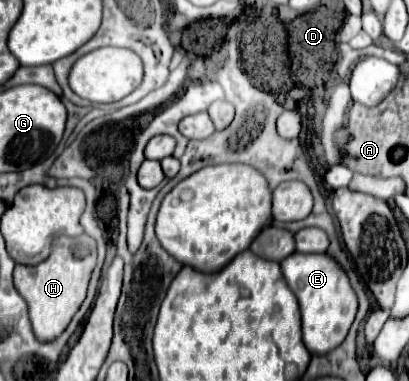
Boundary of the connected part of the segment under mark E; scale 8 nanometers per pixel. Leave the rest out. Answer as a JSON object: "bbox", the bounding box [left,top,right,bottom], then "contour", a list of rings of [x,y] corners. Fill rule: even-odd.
{"bbox":[282,253,358,355],"contour":[[[292,253],[282,263],[282,273],[298,297],[302,311],[302,339],[312,355],[326,355],[338,347],[354,323],[358,297],[348,281],[348,275],[328,253]]]}

